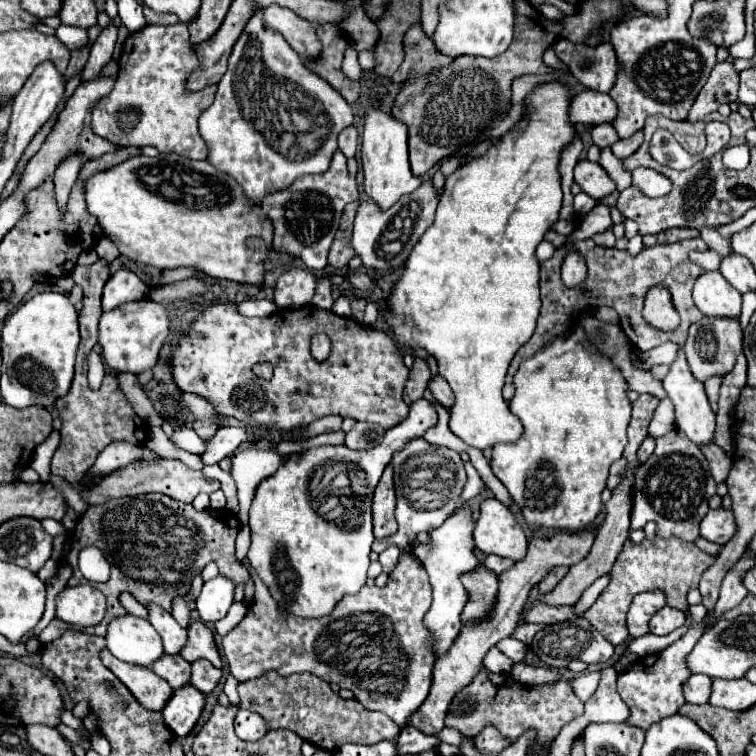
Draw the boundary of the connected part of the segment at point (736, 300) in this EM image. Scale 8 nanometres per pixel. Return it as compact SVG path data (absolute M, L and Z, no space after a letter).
M705 272L697 278L693 300L703 316L733 320L741 316L741 294L719 272Z

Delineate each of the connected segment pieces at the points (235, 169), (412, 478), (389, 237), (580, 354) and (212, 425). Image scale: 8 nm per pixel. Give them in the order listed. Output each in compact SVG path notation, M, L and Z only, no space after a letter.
M255 8L239 36L239 42L233 46L233 52L229 56L229 68L217 84L215 102L199 118L199 132L209 146L207 160L211 164L215 164L217 160L219 168L223 168L243 186L247 198L261 204L261 198L265 194L289 188L293 180L303 174L323 174L329 168L333 154L339 150L337 136L343 128L353 124L353 118L353 110L345 102L345 98L341 98L341 94L337 94L337 90L333 90L333 86L329 86L321 76L311 72L297 56L297 52L289 48L285 38L265 26L263 10Z
M423 438L411 440L405 450L397 452L393 456L393 468L395 468L395 492L397 492L397 508L395 518L399 522L399 530L385 538L373 542L373 552L383 552L389 546L409 548L417 542L419 532L429 532L445 522L447 516L457 510L457 504L461 504L461 490L465 486L465 468L463 460L455 450L429 444Z
M427 178L415 192L401 196L399 202L393 204L385 212L379 210L371 200L361 202L361 206L357 210L357 218L355 218L351 244L357 252L357 256L361 256L363 264L367 268L375 268L375 270L389 270L389 268L397 268L397 266L405 264L415 242L433 224L435 208L439 204L437 194L439 194L439 190L433 186L433 180Z
M577 326L577 328L569 330L567 334L557 336L553 342L549 342L549 346L545 346L545 350L541 350L541 354L535 354L535 358L529 358L529 362L521 362L521 366L519 366L519 370L513 378L513 386L515 386L515 396L509 402L509 410L521 420L523 434L517 442L493 446L493 456L491 456L491 464L489 464L493 474L509 490L513 502L523 510L527 524L539 524L539 526L553 528L553 530L583 530L583 528L587 528L601 510L601 492L605 488L609 466L617 458L621 458L625 444L627 444L627 426L629 426L629 418L631 418L631 402L627 398L627 382L625 382L621 370L613 366L613 362L609 358L603 358L597 348L593 348L587 342L581 326Z
M187 392L183 394L183 402L195 416L191 426L197 432L197 436L211 438L211 434L215 434L215 430L219 428L219 422L217 422L219 414L213 410L213 406L205 398L201 398L197 394L187 394Z

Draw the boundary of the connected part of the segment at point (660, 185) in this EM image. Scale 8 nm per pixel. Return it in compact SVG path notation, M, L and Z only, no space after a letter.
M635 168L633 170L633 186L639 186L641 192L651 198L657 198L657 196L669 194L671 180L649 168Z

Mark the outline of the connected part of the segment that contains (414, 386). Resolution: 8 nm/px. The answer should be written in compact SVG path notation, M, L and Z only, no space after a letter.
M415 358L415 364L413 364L413 370L409 374L409 380L407 380L407 386L405 386L405 402L407 404L413 404L415 400L419 400L427 388L431 380L431 372L429 372L429 366L425 360L421 358Z

